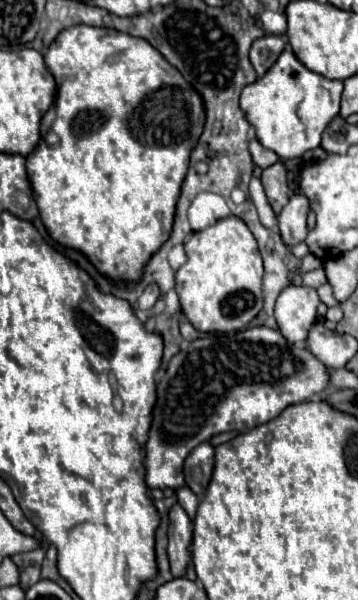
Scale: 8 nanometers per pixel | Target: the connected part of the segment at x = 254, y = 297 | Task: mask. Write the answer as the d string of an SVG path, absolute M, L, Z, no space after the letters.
M224 217L204 231L192 233L186 243L186 263L176 271L176 293L182 313L204 333L244 329L262 309L263 260L254 235L240 217Z

